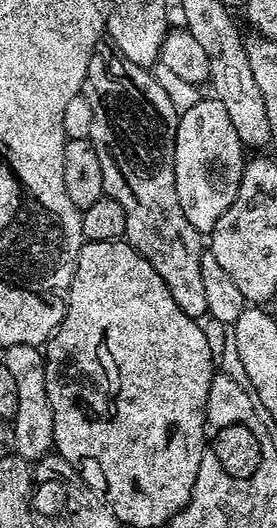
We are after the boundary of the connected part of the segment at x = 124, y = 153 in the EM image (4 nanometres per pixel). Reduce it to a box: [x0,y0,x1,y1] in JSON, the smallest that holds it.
[82,45,208,320]

